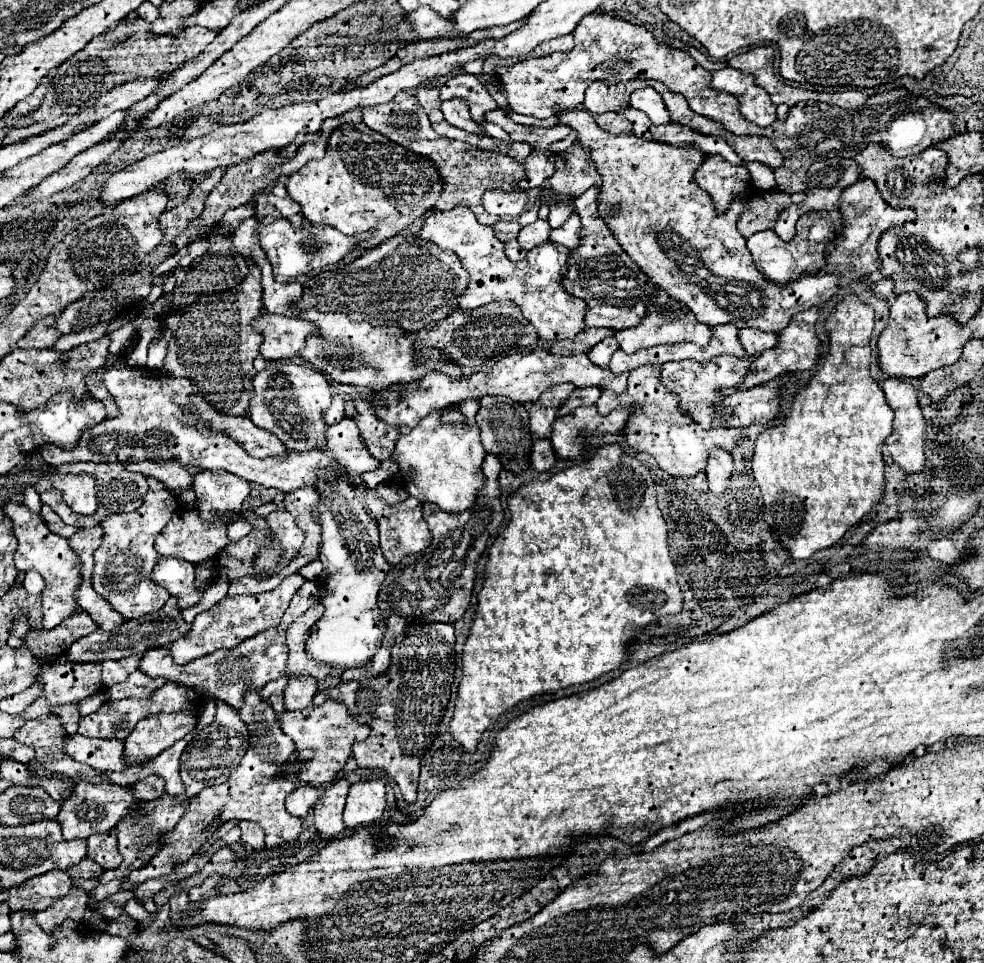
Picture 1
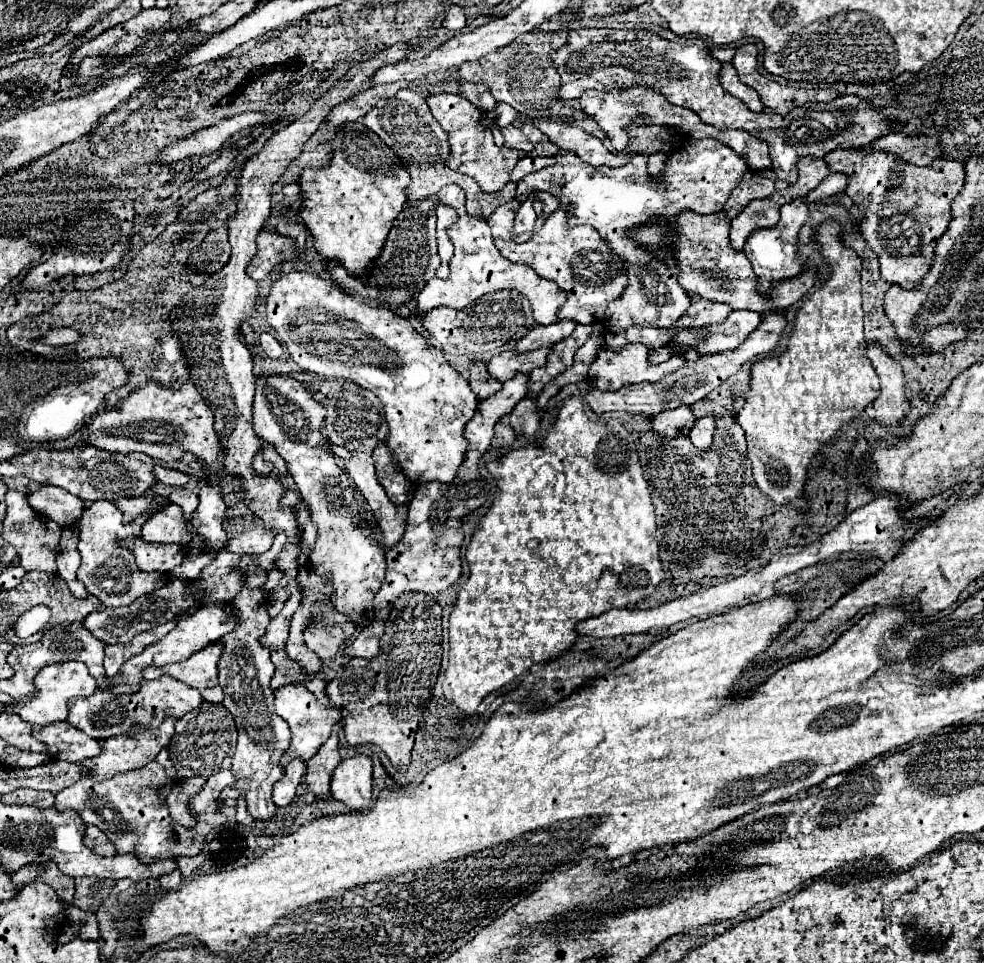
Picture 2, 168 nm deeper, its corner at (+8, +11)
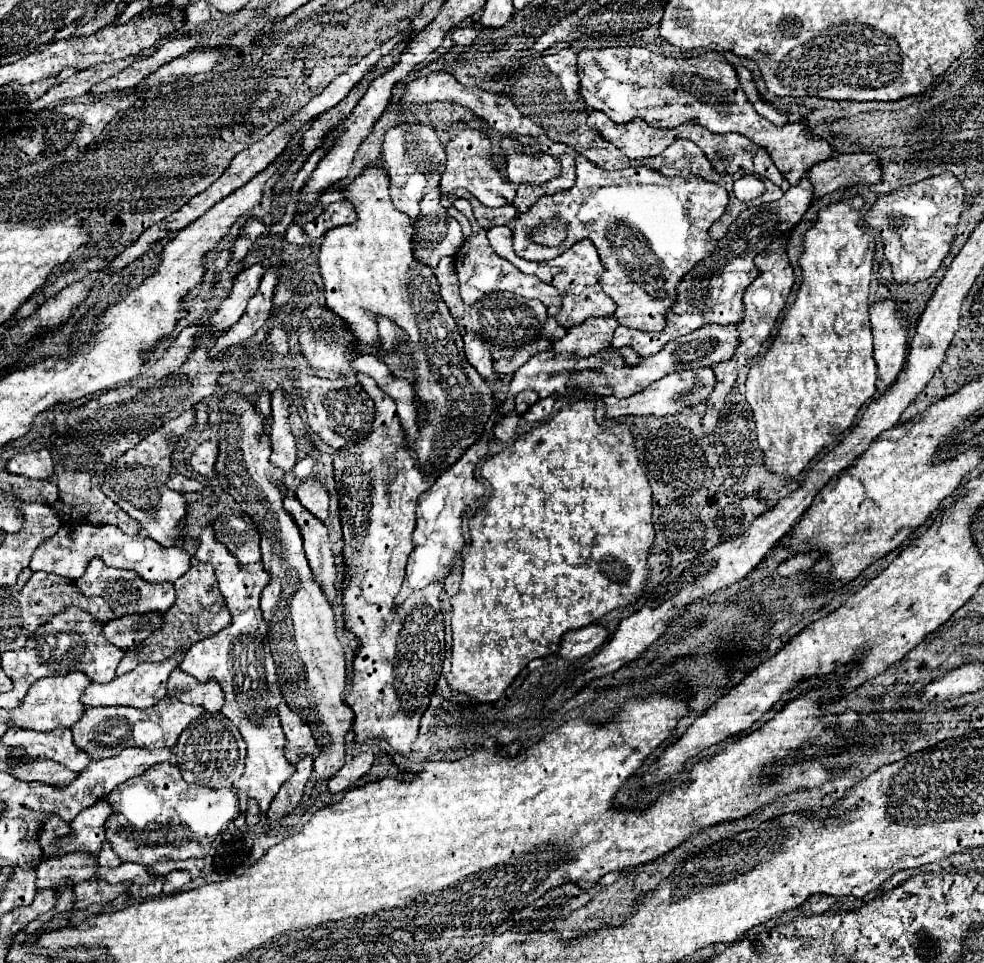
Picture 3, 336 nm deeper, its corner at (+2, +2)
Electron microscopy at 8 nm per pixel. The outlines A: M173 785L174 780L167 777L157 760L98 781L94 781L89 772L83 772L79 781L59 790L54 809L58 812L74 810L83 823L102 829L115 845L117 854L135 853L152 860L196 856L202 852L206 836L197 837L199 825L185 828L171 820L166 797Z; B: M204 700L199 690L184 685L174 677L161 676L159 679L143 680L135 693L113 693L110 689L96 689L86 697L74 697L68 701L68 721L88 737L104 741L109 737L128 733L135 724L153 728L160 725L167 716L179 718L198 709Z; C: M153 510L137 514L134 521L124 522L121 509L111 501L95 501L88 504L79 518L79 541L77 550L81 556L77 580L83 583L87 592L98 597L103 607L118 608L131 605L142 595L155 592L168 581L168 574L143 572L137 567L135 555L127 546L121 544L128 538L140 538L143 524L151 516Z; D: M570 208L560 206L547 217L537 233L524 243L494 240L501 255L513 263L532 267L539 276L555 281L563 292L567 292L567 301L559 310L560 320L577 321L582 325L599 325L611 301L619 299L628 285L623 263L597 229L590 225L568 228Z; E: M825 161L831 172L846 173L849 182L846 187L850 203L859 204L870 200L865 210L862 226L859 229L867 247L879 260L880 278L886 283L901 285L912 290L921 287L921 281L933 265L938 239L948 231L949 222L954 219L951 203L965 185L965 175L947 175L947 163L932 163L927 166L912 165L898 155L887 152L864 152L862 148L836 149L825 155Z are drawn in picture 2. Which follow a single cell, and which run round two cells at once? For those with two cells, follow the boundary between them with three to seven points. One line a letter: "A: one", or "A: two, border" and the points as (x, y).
A: one
B: one
C: one
D: one
E: one

